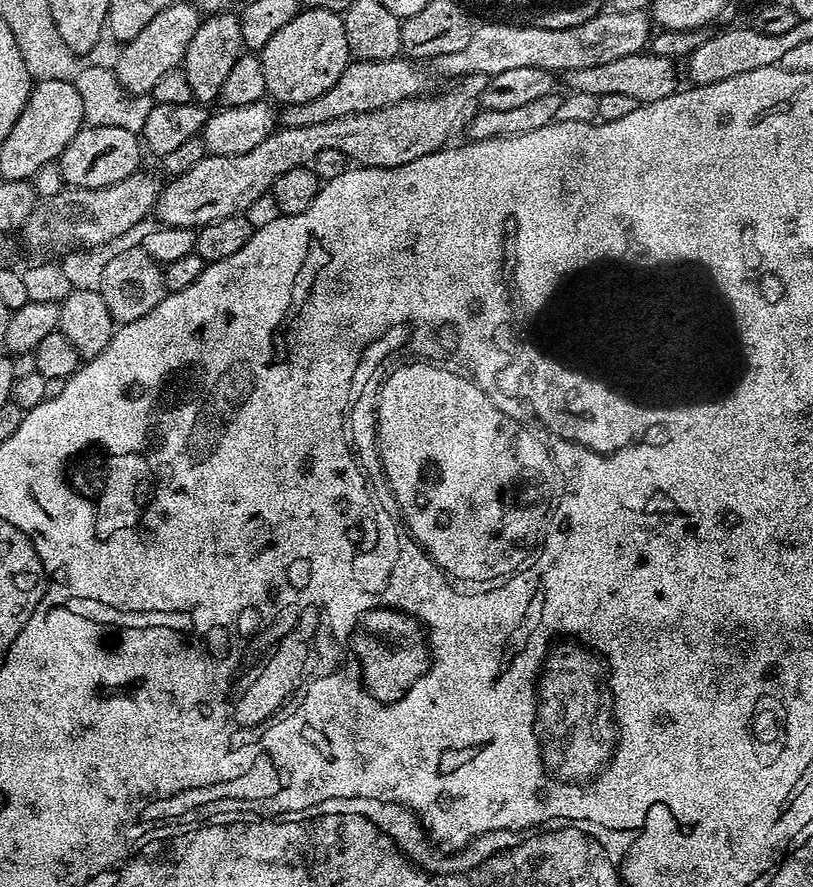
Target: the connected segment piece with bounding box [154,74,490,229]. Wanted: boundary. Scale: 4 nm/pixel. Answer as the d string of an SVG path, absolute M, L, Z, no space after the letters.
M470 74L461 76L455 81L453 88L440 92L437 96L425 94L415 96L413 100L403 100L394 106L386 106L382 110L370 110L366 114L350 114L342 118L334 118L330 122L318 122L314 126L294 126L293 128L277 127L265 140L258 142L254 150L246 150L246 154L233 156L205 155L198 166L186 170L186 174L173 176L161 187L160 197L156 199L154 216L161 225L182 226L183 228L200 229L207 224L216 223L222 219L244 214L252 202L260 195L271 193L274 182L286 170L307 168L314 158L318 158L318 150L342 150L353 165L362 168L397 168L406 162L414 162L414 158L422 158L431 152L439 152L449 143L452 131L460 119L465 119L466 113L479 101L480 95L486 90L490 77L486 74Z

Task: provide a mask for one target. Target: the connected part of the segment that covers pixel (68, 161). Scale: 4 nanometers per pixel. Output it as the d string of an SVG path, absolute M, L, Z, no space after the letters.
M85 126L66 146L58 161L63 183L69 188L97 188L110 186L114 182L122 182L130 178L140 167L142 140L130 130L122 130L122 126Z

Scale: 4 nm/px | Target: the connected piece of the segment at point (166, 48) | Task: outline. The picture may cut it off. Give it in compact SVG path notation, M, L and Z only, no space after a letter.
M173 2L169 8L154 14L146 26L142 26L142 34L138 38L127 41L124 48L116 56L114 71L116 81L134 96L148 96L154 85L166 70L181 67L184 63L186 46L190 46L190 38L194 38L194 30L198 30L202 16L196 12L190 2Z

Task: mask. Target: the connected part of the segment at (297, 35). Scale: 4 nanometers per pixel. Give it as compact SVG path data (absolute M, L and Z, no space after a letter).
M304 8L266 46L258 53L262 62L262 74L266 74L267 95L273 101L280 100L281 105L301 104L310 102L348 69L350 63L350 53L346 42L346 26L341 13L322 10L321 8Z

